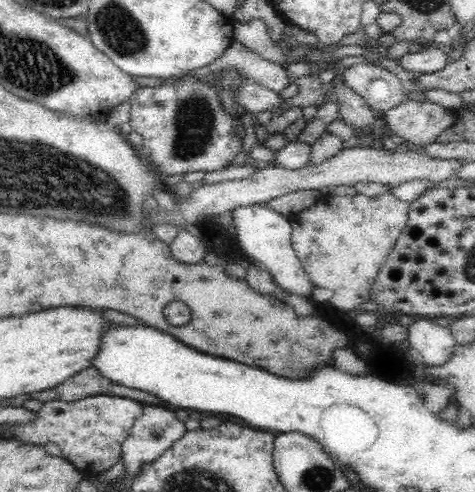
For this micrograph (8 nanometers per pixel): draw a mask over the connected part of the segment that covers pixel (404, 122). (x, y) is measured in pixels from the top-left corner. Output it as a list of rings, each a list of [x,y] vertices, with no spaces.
[[[406,99],[386,112],[387,128],[395,134],[395,139],[415,146],[436,142],[436,138],[456,121],[454,111],[430,101]]]

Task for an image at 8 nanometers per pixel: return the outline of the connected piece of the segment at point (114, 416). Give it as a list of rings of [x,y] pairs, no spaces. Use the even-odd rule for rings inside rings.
[[[89,396],[74,402],[53,400],[43,403],[37,412],[37,418],[26,424],[11,425],[13,438],[24,444],[44,446],[51,442],[57,444],[62,450],[62,458],[70,461],[78,470],[87,475],[95,476],[100,472],[106,472],[120,460],[121,448],[124,440],[131,432],[135,420],[142,416],[142,406],[134,400],[120,396]]]

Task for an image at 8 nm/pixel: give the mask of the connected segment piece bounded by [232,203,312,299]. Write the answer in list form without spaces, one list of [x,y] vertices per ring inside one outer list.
[[[258,203],[235,208],[232,213],[232,222],[234,222],[240,248],[244,252],[248,252],[250,258],[254,258],[257,264],[270,272],[276,286],[281,286],[292,294],[310,299],[308,296],[311,296],[312,283],[293,249],[292,224],[290,224],[289,217],[274,212],[264,203]]]

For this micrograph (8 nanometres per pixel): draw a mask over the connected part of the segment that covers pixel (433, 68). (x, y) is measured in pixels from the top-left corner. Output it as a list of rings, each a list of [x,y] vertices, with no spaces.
[[[423,48],[415,54],[406,54],[400,60],[400,67],[406,73],[427,74],[442,70],[450,61],[445,48]]]

